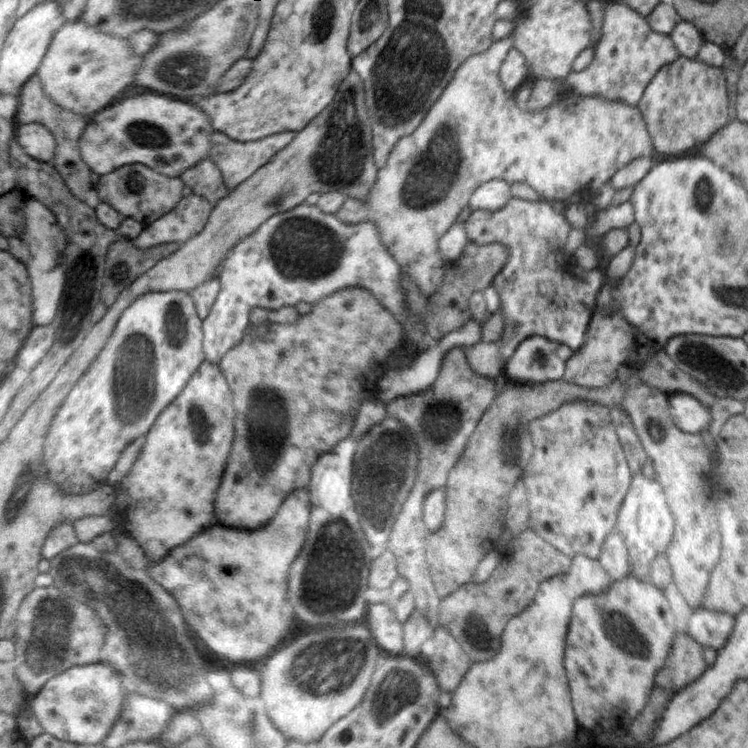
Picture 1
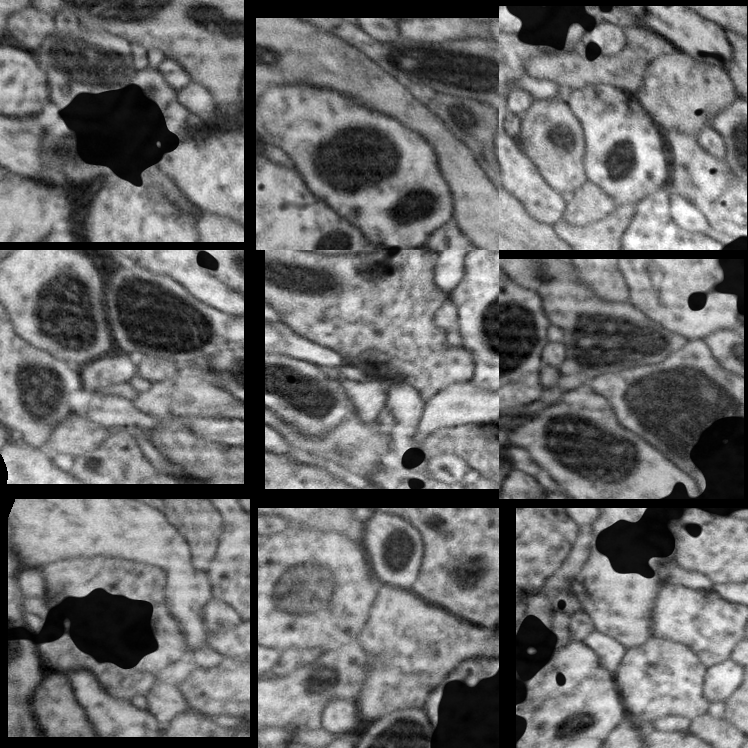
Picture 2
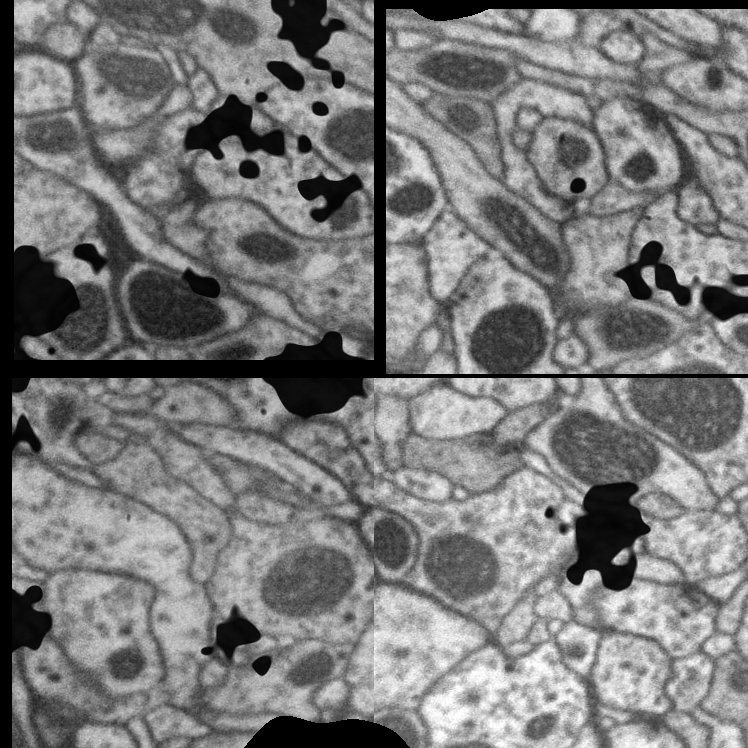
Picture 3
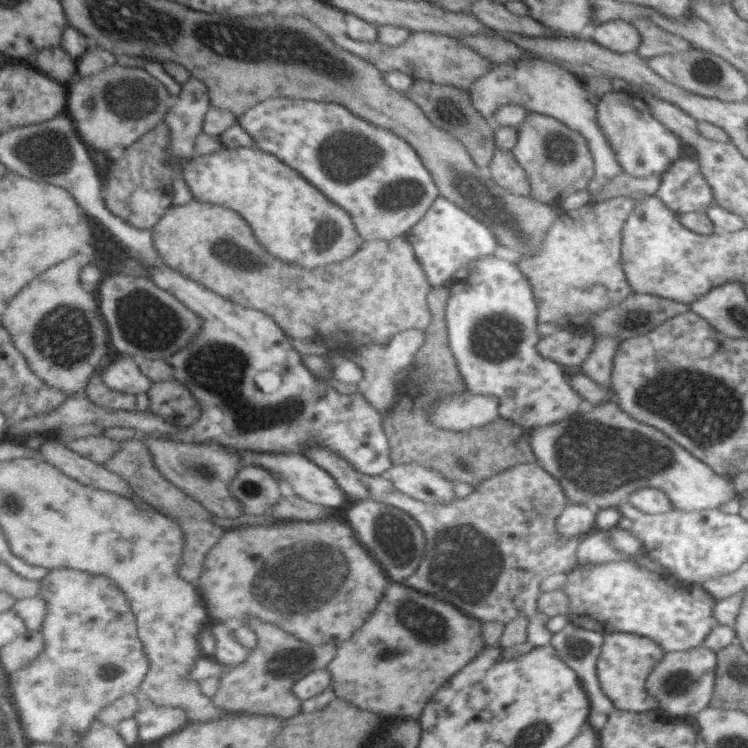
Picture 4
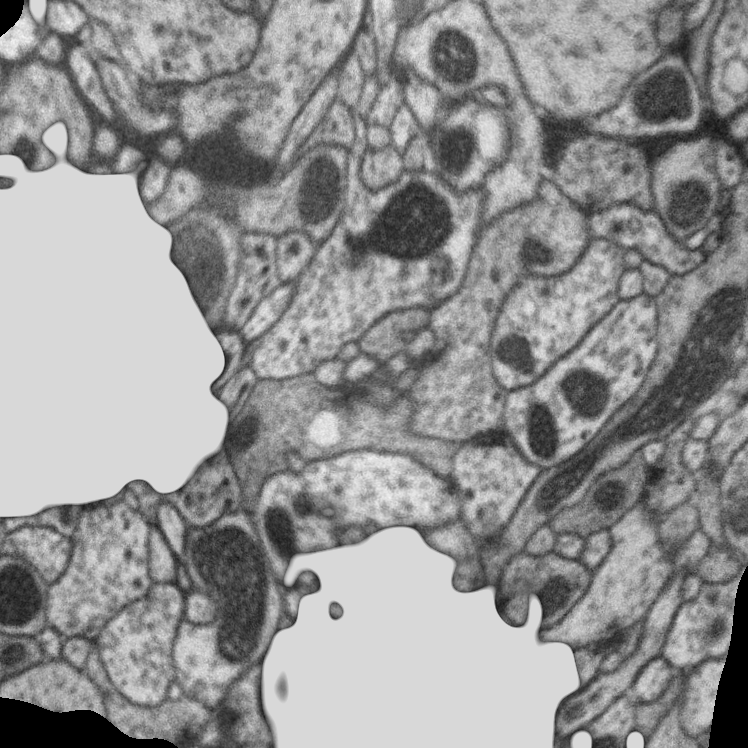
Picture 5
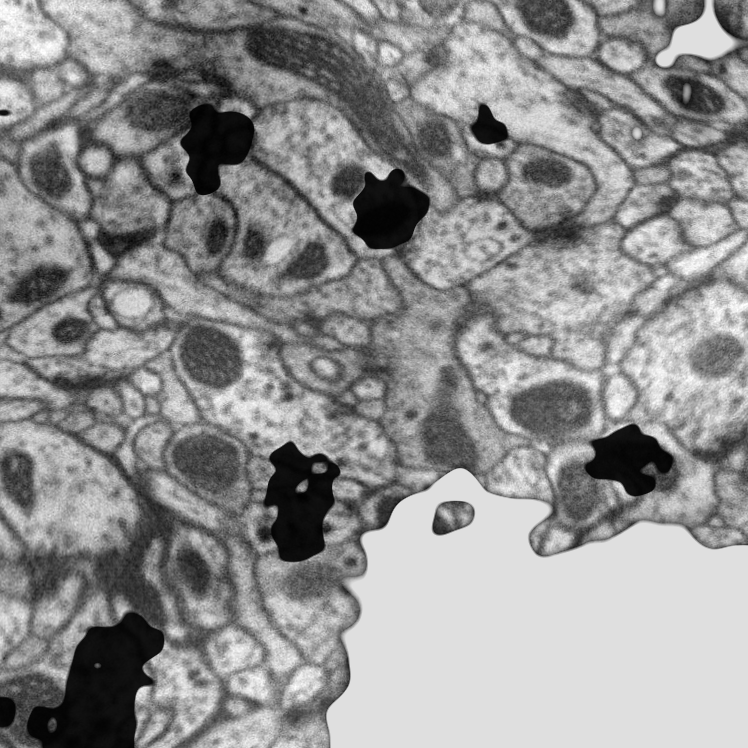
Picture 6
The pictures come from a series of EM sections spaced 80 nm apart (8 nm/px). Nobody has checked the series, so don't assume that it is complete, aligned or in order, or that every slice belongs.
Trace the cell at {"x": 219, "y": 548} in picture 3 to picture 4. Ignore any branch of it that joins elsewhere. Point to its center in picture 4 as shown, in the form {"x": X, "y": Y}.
{"x": 134, "y": 462}

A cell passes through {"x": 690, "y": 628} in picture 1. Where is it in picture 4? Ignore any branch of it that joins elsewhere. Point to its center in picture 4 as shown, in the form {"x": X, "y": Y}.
{"x": 154, "y": 724}

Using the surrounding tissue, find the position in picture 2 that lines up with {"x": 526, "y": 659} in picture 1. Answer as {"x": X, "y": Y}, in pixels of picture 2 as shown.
{"x": 94, "y": 517}

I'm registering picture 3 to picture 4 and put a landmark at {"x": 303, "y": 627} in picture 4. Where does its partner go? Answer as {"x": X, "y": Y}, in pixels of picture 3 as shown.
{"x": 315, "y": 631}

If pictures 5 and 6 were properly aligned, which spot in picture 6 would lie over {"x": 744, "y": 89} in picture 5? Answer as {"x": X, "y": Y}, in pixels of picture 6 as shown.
{"x": 17, "y": 90}

